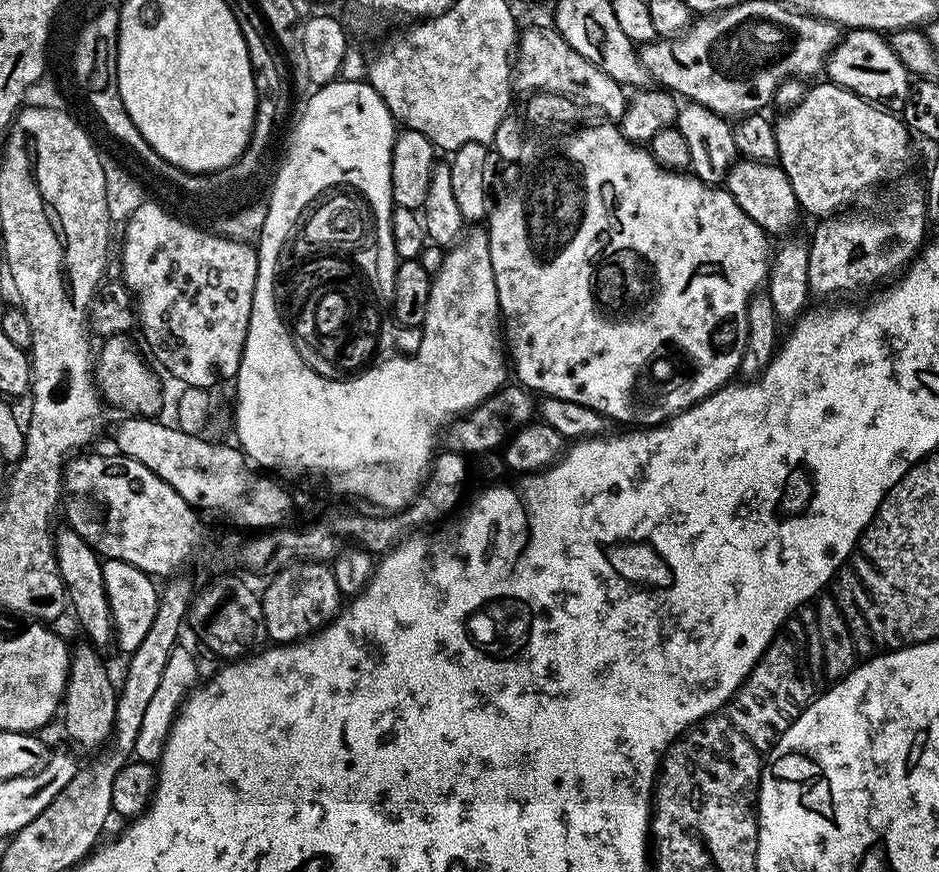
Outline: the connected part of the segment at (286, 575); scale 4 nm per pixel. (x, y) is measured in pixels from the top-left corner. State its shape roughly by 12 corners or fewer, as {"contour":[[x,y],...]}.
{"contour":[[288,562],[259,593],[268,640],[292,644],[342,611],[327,563]]}

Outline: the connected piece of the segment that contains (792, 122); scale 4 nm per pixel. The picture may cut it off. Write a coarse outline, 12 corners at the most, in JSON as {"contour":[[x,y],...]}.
{"contour":[[831,82],[775,121],[799,207],[845,211],[908,164],[903,119]]}

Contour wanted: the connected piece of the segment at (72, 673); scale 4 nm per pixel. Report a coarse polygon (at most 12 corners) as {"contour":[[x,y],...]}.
{"contour":[[93,645],[71,649],[62,701],[74,743],[109,743],[118,684]]}

